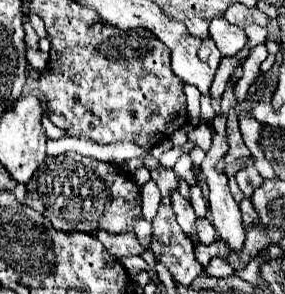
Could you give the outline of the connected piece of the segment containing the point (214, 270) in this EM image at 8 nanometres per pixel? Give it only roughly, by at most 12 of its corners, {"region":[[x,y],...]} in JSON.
{"region":[[215,258],[205,267],[210,277],[225,278],[235,270],[223,259]]}

